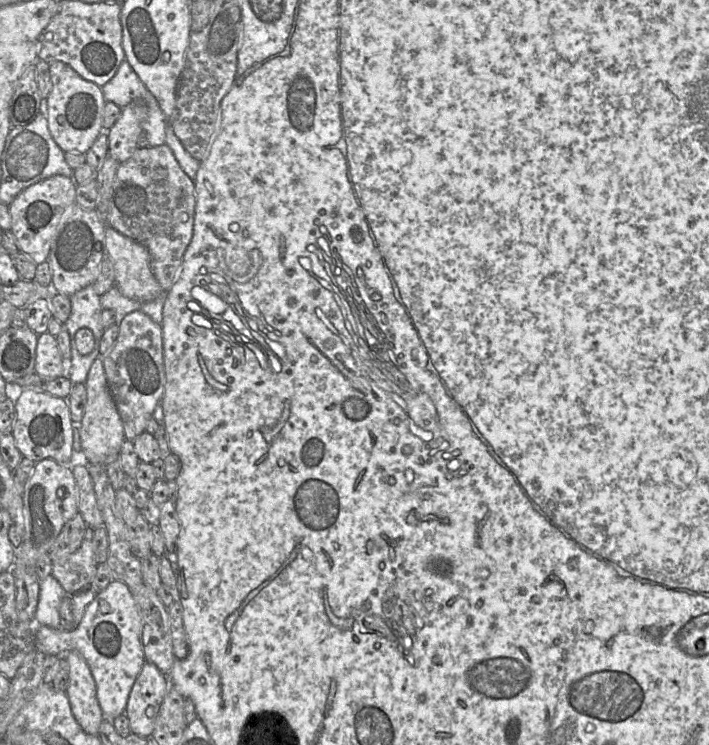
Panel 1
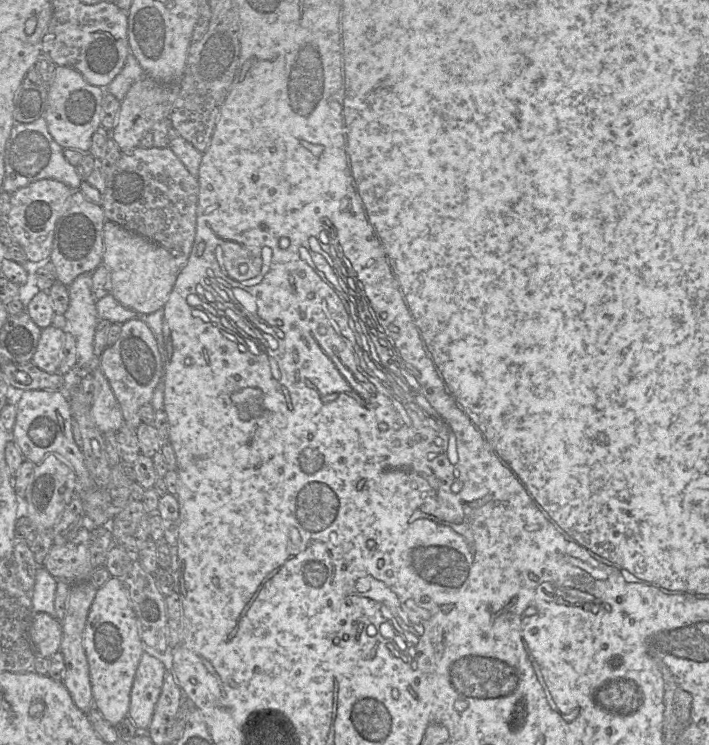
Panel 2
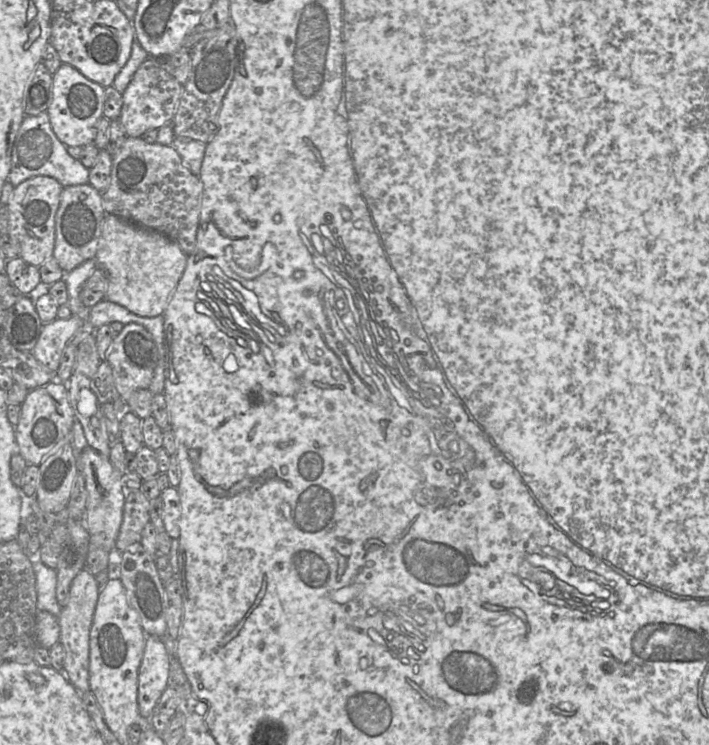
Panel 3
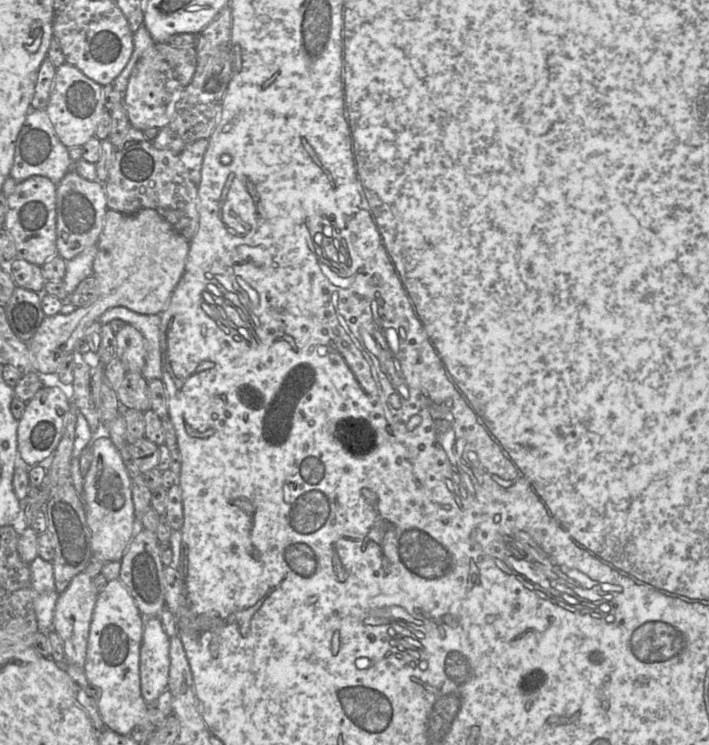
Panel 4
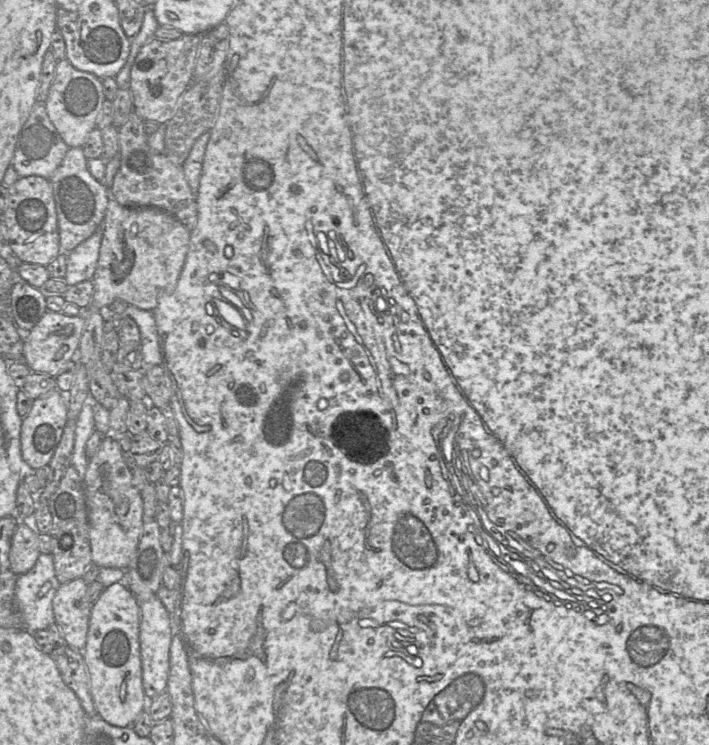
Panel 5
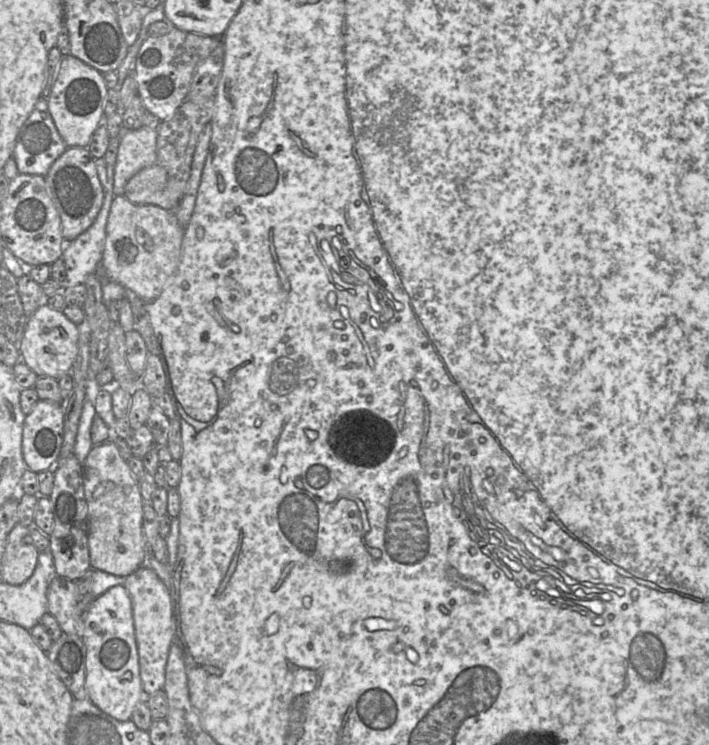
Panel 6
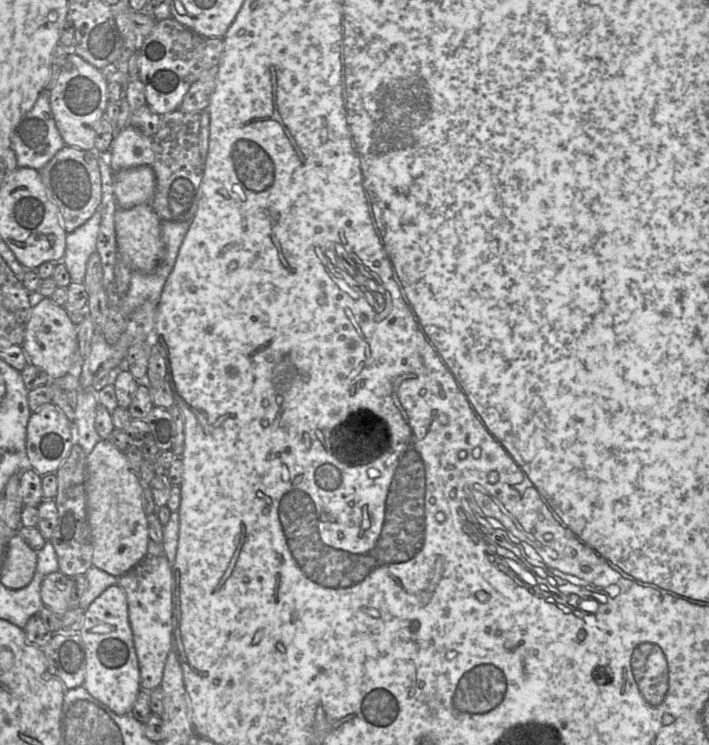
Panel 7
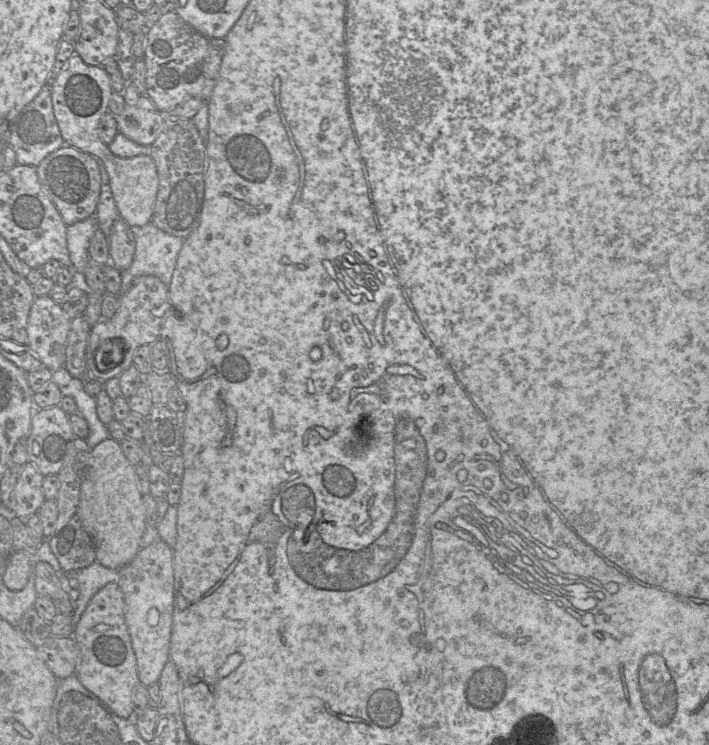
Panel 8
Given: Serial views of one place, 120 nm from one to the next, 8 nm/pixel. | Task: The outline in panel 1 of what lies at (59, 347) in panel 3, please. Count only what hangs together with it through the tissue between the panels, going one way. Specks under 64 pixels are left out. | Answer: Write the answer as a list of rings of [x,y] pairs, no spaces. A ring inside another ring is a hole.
[[[45,332],[38,336],[34,371],[47,378],[68,377],[67,366],[56,337]]]

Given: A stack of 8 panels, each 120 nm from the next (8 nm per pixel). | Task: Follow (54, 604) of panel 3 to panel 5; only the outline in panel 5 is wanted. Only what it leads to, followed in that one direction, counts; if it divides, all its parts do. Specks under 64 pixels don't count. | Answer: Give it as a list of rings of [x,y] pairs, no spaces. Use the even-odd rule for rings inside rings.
[[[40,553],[35,566],[27,573],[18,576],[15,600],[26,630],[31,633],[45,630],[55,622],[52,601],[60,585],[55,576],[52,554]]]

